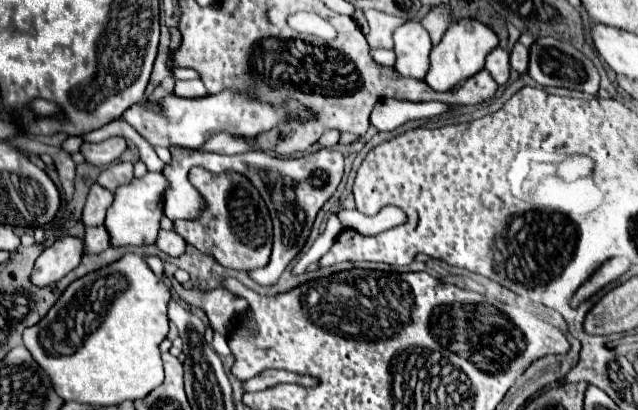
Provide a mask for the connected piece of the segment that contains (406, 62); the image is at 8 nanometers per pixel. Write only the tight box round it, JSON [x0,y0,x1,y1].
[394,21,430,79]

